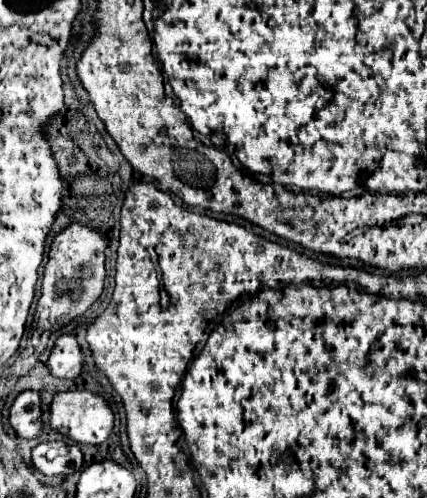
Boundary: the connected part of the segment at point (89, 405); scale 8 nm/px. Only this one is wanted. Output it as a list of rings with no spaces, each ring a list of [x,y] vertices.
[[[73,390],[73,392],[61,392],[53,398],[49,422],[51,422],[53,430],[59,430],[63,436],[67,436],[75,442],[101,444],[109,438],[113,424],[115,424],[115,416],[103,396],[93,394],[89,390]]]

